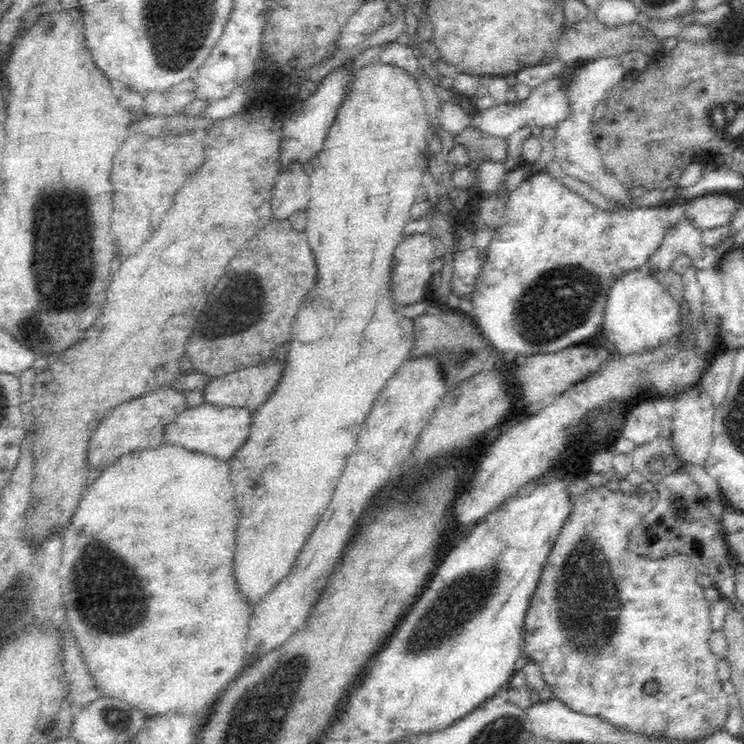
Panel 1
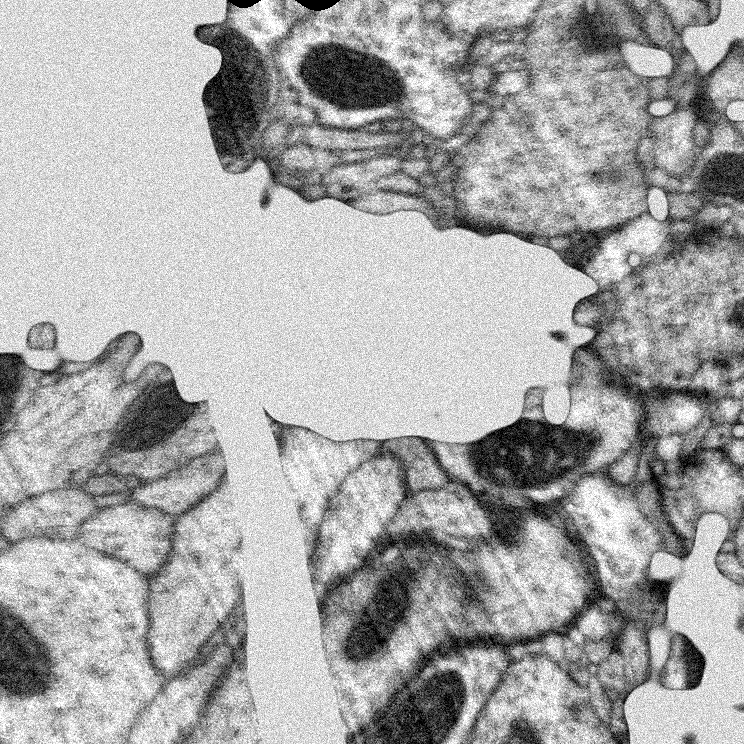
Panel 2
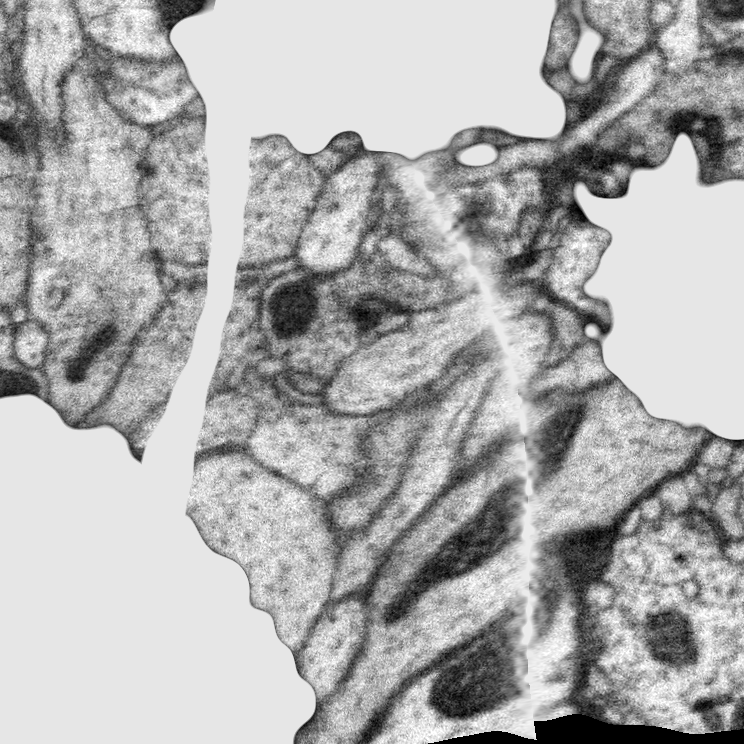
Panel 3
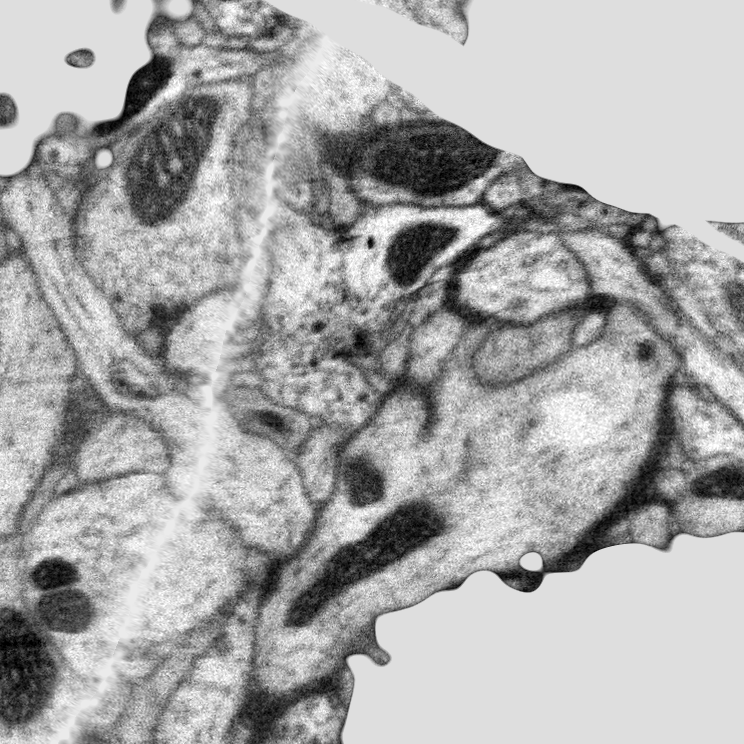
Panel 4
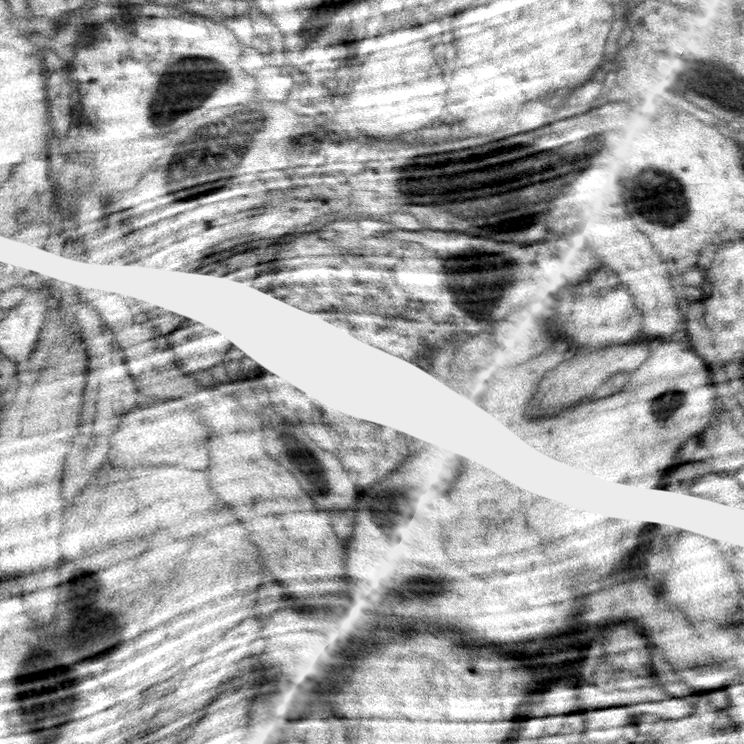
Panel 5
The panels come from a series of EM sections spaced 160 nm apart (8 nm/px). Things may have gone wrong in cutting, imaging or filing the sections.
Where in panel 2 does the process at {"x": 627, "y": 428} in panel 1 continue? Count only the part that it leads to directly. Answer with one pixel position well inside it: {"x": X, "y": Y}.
{"x": 594, "y": 627}

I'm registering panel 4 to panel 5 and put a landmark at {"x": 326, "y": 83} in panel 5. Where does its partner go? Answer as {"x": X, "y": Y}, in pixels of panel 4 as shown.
{"x": 258, "y": 42}

